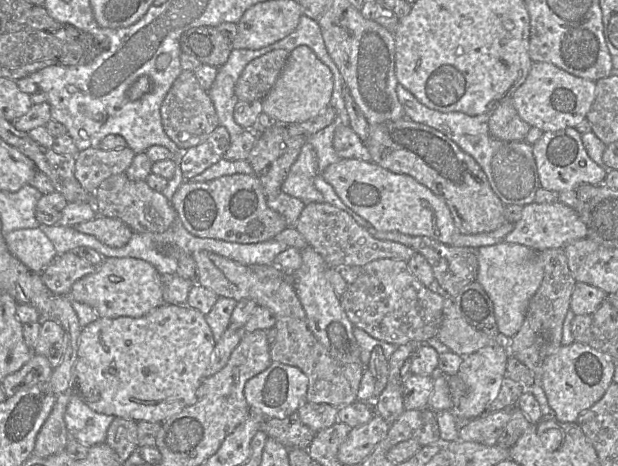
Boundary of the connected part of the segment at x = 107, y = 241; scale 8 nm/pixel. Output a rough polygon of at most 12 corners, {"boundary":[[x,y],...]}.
{"boundary":[[96,216],[73,226],[105,245],[126,245],[132,229],[121,220]]}

